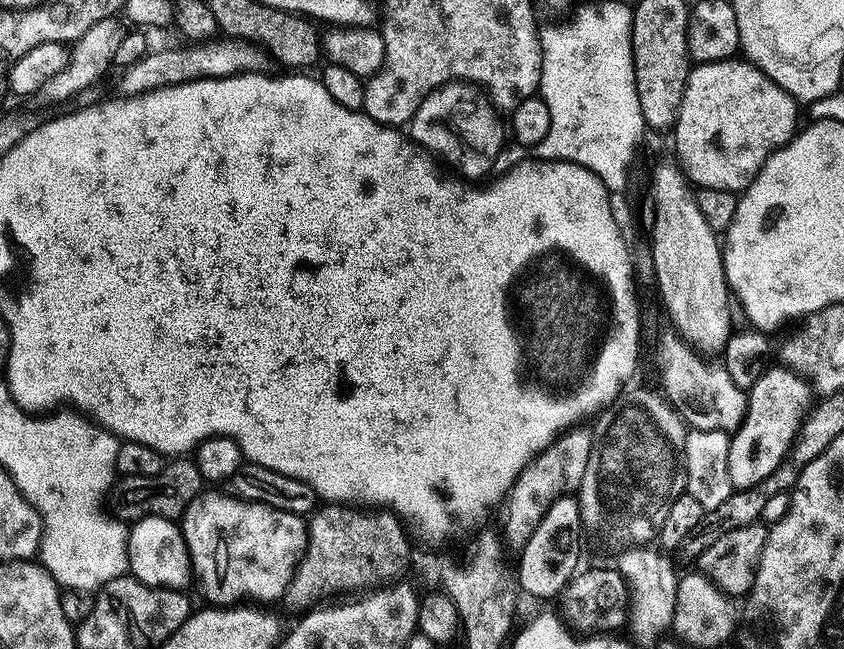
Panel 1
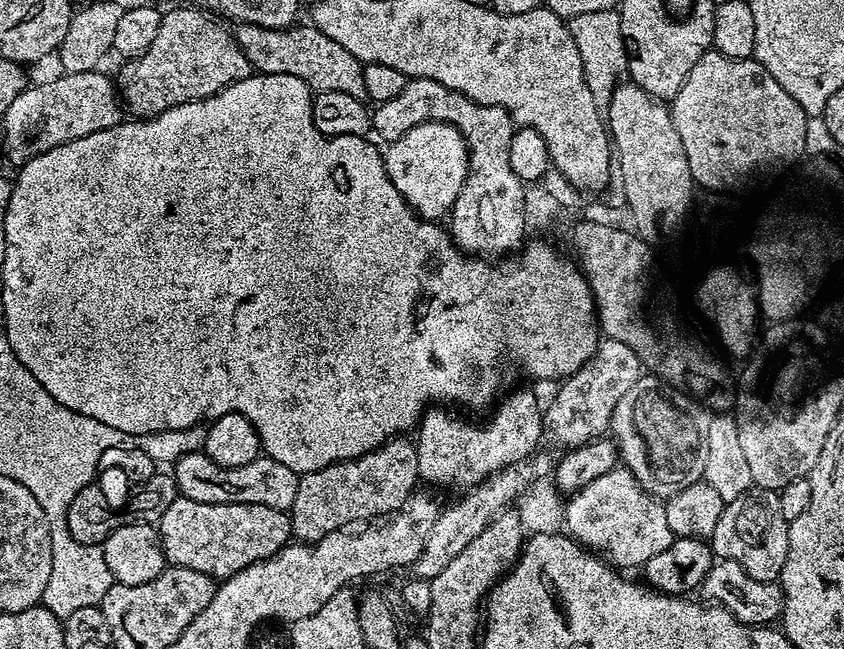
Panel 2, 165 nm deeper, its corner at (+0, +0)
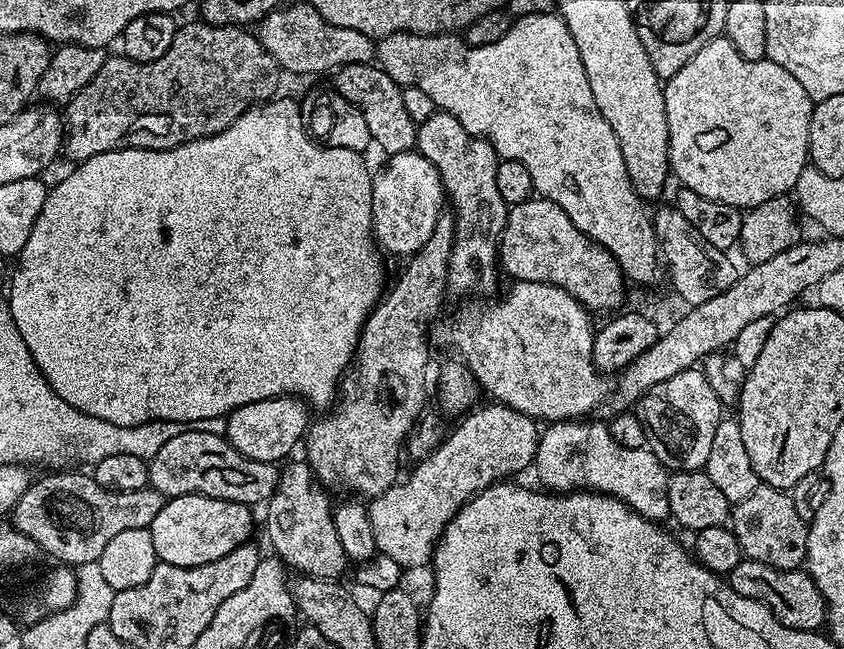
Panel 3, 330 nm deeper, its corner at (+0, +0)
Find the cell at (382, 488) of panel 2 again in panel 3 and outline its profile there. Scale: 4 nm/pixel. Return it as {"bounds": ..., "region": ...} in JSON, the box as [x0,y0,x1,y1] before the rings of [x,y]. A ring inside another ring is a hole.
{"bounds":[306,210,455,498],"region":[[[448,210],[441,212],[438,222],[434,222],[434,234],[430,234],[422,250],[407,257],[405,264],[408,265],[400,281],[393,288],[391,285],[387,289],[386,295],[364,321],[360,340],[356,344],[356,355],[338,385],[336,412],[329,411],[324,414],[329,416],[311,425],[306,436],[306,463],[311,466],[312,473],[325,489],[341,488],[344,494],[371,498],[381,496],[387,488],[397,483],[401,475],[400,456],[402,460],[406,441],[417,427],[422,416],[420,411],[424,408],[424,379],[428,376],[428,316],[439,310],[448,292],[448,267],[455,233],[455,216]]]}

